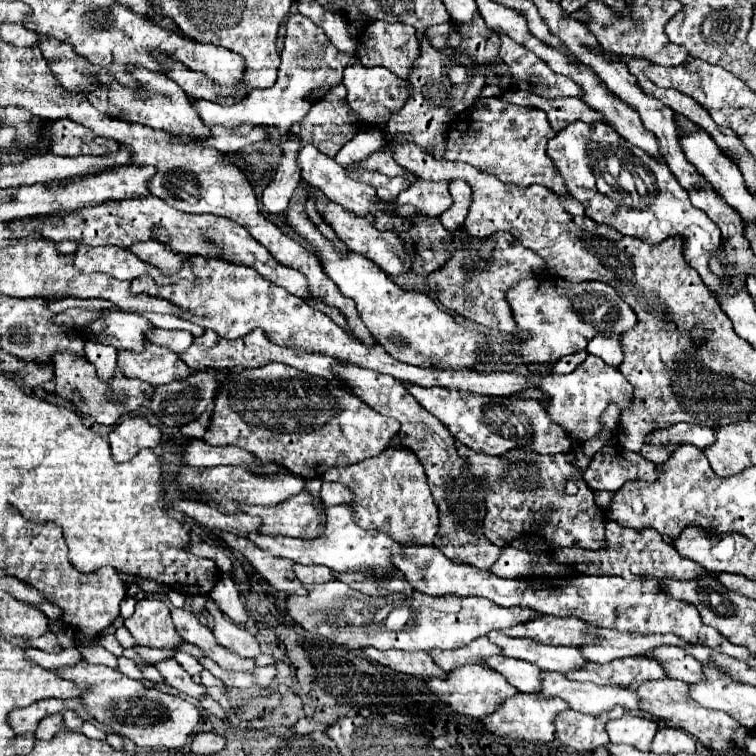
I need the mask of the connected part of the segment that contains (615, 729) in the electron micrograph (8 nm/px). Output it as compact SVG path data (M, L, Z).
M625 714L619 720L607 724L607 734L613 744L629 744L637 750L649 750L653 734L657 734L657 724L653 720Z

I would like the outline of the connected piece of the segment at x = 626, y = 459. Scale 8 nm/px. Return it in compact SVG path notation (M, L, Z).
M603 446L591 458L583 478L595 492L617 492L629 480L653 482L657 478L657 464L645 462L645 458L625 448Z

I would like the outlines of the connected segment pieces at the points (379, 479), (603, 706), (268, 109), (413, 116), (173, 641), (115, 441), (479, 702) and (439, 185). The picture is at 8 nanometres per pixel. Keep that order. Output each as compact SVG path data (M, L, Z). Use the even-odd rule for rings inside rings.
M383 450L365 462L353 466L335 466L325 472L323 482L341 482L351 492L351 508L355 522L365 530L383 530L393 540L401 544L417 542L421 546L431 546L439 528L437 504L433 502L431 490L427 486L427 476L417 458L407 450Z
M557 672L541 674L541 690L535 692L541 698L561 698L569 708L585 714L603 714L613 706L637 710L637 694L617 686L597 686L591 682L573 682Z
M301 14L289 16L285 24L285 42L281 50L281 66L279 66L279 78L271 88L263 90L251 90L245 100L233 106L221 106L207 100L197 100L195 108L205 122L213 130L213 136L209 140L197 142L201 146L217 148L219 152L237 152L245 146L267 140L269 138L269 126L273 126L277 132L289 132L289 128L305 118L311 110L311 96L321 88L333 88L339 86L343 80L343 70L357 62L355 54L345 54L337 50L331 40L325 36L325 32L311 22L309 18Z
M475 14L473 24L461 26L457 22L451 22L451 32L449 32L447 40L449 42L443 48L429 46L431 42L425 36L419 40L419 56L417 56L417 62L413 62L413 68L409 72L413 96L409 98L409 102L405 104L405 108L401 112L393 114L393 118L387 126L387 138L391 142L413 142L413 144L421 146L425 152L429 152L429 146L433 146L433 150L429 154L435 160L443 160L449 122L453 122L453 118L461 110L471 106L473 100L481 94L481 90L485 86L487 66L501 62L501 56L499 56L501 40L495 32L489 32L481 14ZM459 68L465 70L465 74L481 74L483 78L475 76L477 80L471 78L469 82L455 84L455 82L451 82L451 78L447 74L451 70L459 70Z
M159 598L139 600L133 616L125 620L125 628L139 644L149 648L177 650L175 646L181 642L181 636L171 622L169 608Z
M125 418L109 432L111 454L115 462L131 460L143 448L155 448L161 440L159 428L151 426L145 418Z
M477 664L455 668L455 670L447 672L447 678L443 678L443 680L429 678L427 688L433 694L437 694L443 704L451 706L457 714L465 714L465 716L473 716L473 718L483 718L487 714L493 714L493 710L497 710L497 706L505 698L517 694L517 690L513 686L509 686L509 682L505 682L505 678L501 678L501 674L495 674L495 670L477 666Z
M417 180L409 190L401 192L395 200L399 206L413 206L417 214L423 216L441 216L453 202L449 190L447 190L447 180Z

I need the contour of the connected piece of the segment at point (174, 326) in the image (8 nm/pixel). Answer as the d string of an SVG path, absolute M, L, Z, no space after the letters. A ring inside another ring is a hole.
M139 312L139 316L147 318L153 326L157 328L167 328L167 330L187 330L191 334L201 334L201 326L189 322L189 320L183 320L183 318L177 318L173 314L155 314L155 312Z

